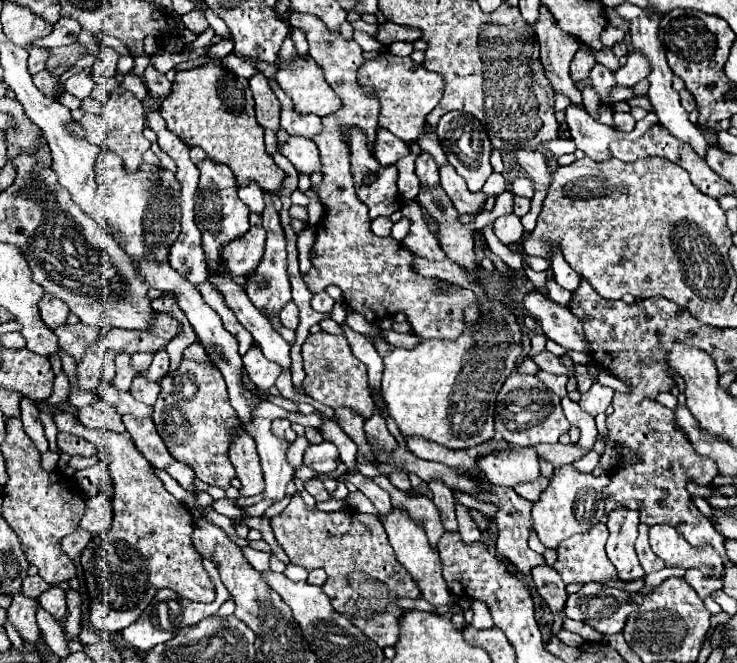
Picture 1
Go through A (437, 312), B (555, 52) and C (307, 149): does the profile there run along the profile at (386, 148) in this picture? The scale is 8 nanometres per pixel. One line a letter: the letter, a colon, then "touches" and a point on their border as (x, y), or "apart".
A: touches (375, 139)
B: apart
C: apart

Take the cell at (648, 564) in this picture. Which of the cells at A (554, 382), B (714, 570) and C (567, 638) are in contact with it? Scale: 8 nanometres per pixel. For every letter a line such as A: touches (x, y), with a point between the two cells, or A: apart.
A: apart
B: touches (652, 549)
C: apart

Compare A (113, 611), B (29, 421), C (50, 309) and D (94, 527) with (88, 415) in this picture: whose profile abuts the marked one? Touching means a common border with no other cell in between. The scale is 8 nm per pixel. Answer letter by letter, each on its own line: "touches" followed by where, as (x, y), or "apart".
A: touches (99, 429)
B: apart
C: apart
D: apart

